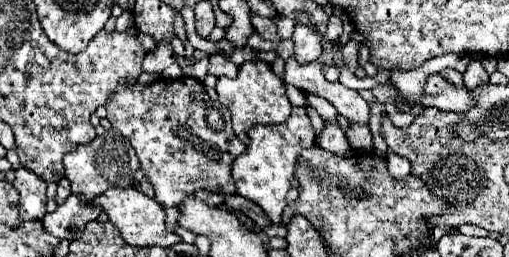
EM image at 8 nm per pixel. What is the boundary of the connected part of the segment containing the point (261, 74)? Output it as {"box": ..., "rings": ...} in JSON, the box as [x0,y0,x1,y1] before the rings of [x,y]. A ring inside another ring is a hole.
{"box":[216,61,292,145],"rings":[[[246,61],[244,65],[240,65],[240,71],[234,79],[218,77],[216,93],[218,93],[220,103],[224,107],[228,107],[228,111],[232,115],[234,133],[240,141],[244,141],[244,145],[248,145],[248,135],[246,135],[248,129],[252,129],[256,125],[284,123],[292,111],[292,105],[286,97],[286,87],[284,87],[282,79],[264,61]]]}

